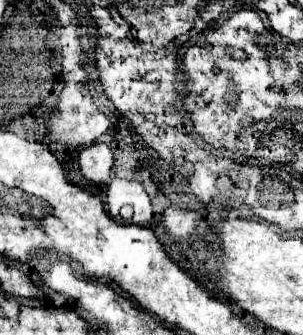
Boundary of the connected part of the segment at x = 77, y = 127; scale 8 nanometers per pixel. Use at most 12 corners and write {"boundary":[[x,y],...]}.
{"boundary":[[79,25],[67,33],[65,91],[51,139],[85,147],[111,121],[89,95]]}

